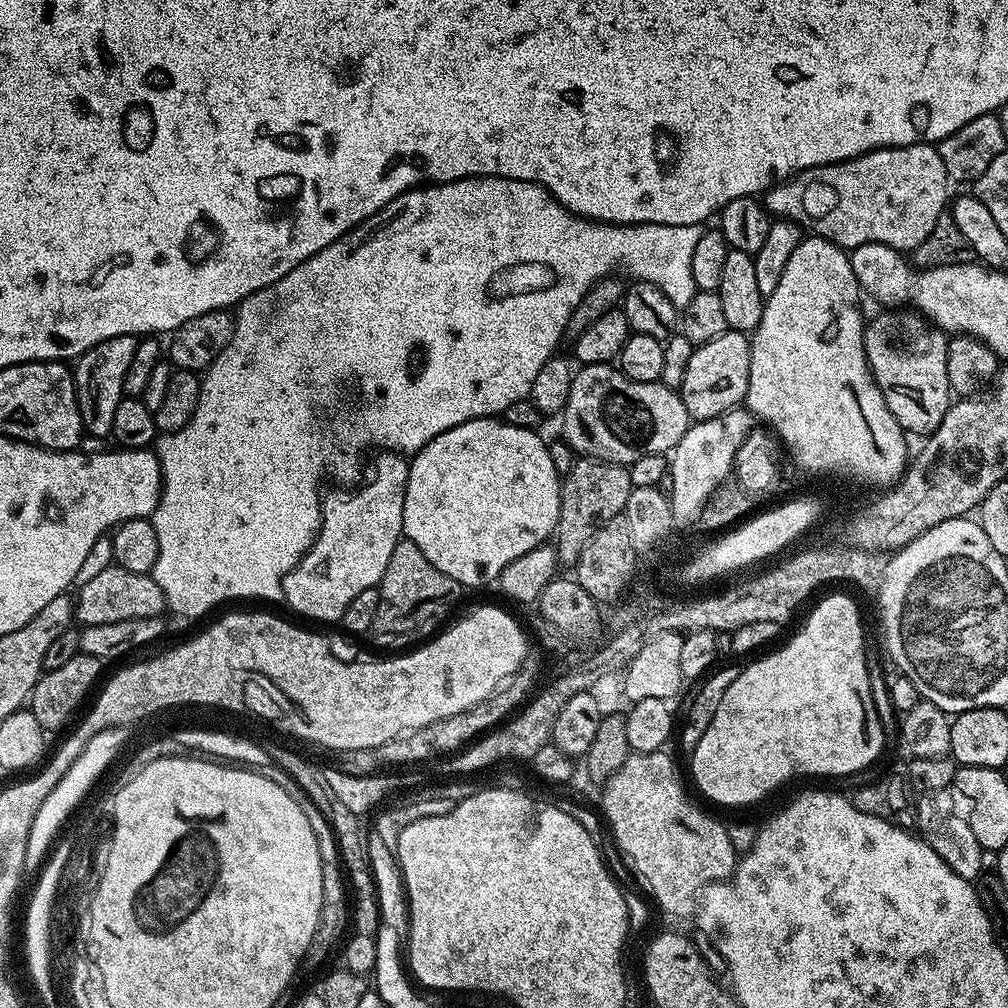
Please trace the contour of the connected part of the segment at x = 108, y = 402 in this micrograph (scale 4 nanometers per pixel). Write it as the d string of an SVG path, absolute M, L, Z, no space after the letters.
M135 336L106 338L106 342L98 342L98 346L86 350L75 361L74 379L78 410L84 423L85 433L89 437L91 435L111 437L114 413L118 410L118 402L125 399L126 396L124 391L126 370L130 370L130 362L134 359L137 343L138 340Z

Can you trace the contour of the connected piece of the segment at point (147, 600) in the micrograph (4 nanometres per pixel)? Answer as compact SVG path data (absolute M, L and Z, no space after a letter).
M115 566L102 570L90 582L79 585L78 592L74 596L74 620L80 626L106 626L106 622L160 616L166 608L162 590L151 575Z

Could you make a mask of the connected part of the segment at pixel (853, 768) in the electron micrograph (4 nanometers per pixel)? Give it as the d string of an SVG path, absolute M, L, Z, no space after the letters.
M832 592L813 606L812 613L788 644L754 661L749 668L740 668L738 678L730 682L730 690L726 690L690 760L692 776L706 799L728 808L740 808L743 804L758 803L791 776L848 776L860 772L879 758L883 748L884 728L872 697L860 608L846 593Z

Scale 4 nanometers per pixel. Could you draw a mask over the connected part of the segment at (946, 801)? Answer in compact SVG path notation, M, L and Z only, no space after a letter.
M955 786L946 790L925 792L916 800L916 823L919 835L962 878L975 881L981 875L980 863L986 859L978 838L974 838L974 830L970 830L968 821L968 799L962 790Z

